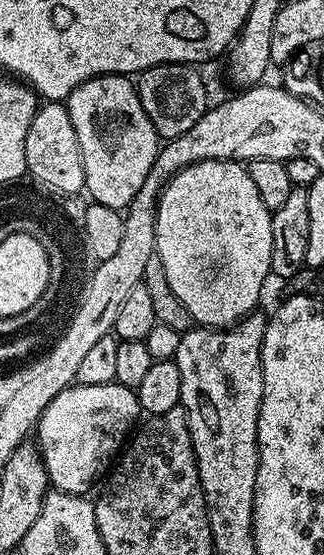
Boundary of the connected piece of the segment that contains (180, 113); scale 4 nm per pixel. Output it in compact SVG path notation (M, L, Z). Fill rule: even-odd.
M160 63L139 72L136 92L142 101L142 109L146 109L146 117L150 117L161 140L167 141L186 133L186 129L193 127L194 121L208 110L208 87L196 71L199 70L190 63Z

